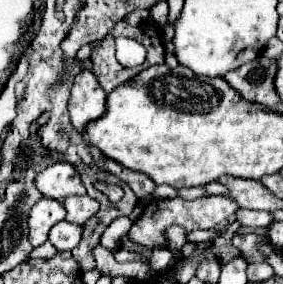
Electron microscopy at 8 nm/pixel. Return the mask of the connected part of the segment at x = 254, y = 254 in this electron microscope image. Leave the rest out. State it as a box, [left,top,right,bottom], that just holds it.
[233,235,265,263]

